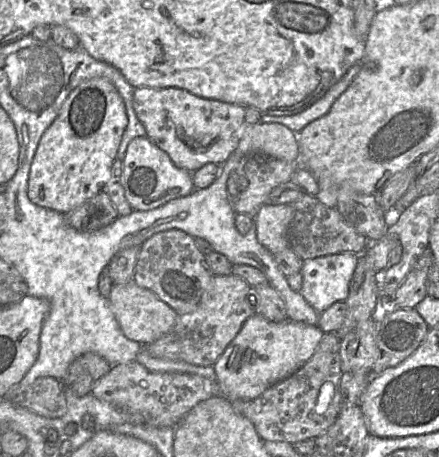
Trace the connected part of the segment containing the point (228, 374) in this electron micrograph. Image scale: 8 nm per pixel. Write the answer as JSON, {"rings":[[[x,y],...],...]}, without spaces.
{"rings":[[[252,314],[213,364],[216,380],[228,400],[251,400],[300,369],[314,354],[324,332],[318,325],[286,319],[272,322]]]}

